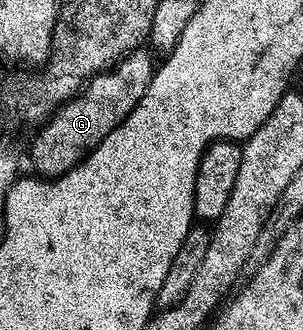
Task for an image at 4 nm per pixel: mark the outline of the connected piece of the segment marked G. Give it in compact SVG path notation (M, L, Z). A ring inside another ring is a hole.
M145 49L132 51L107 71L100 71L95 78L89 80L72 99L62 103L48 119L41 131L33 139L29 147L29 159L38 176L46 180L58 179L72 167L77 167L94 151L120 123L128 117L131 109L139 105L139 97L147 93L147 85L151 85L151 77L155 70L155 62Z

